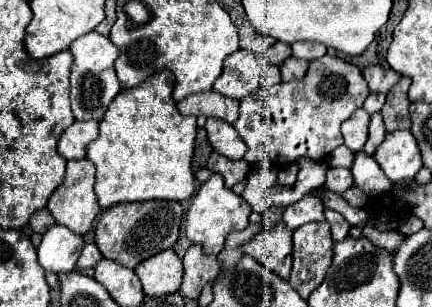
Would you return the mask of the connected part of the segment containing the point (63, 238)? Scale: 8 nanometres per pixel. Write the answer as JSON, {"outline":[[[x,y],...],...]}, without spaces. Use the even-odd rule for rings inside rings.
{"outline":[[[55,224],[43,234],[43,242],[37,248],[39,264],[55,274],[71,272],[75,270],[83,244],[83,236],[71,232],[67,226]]]}

